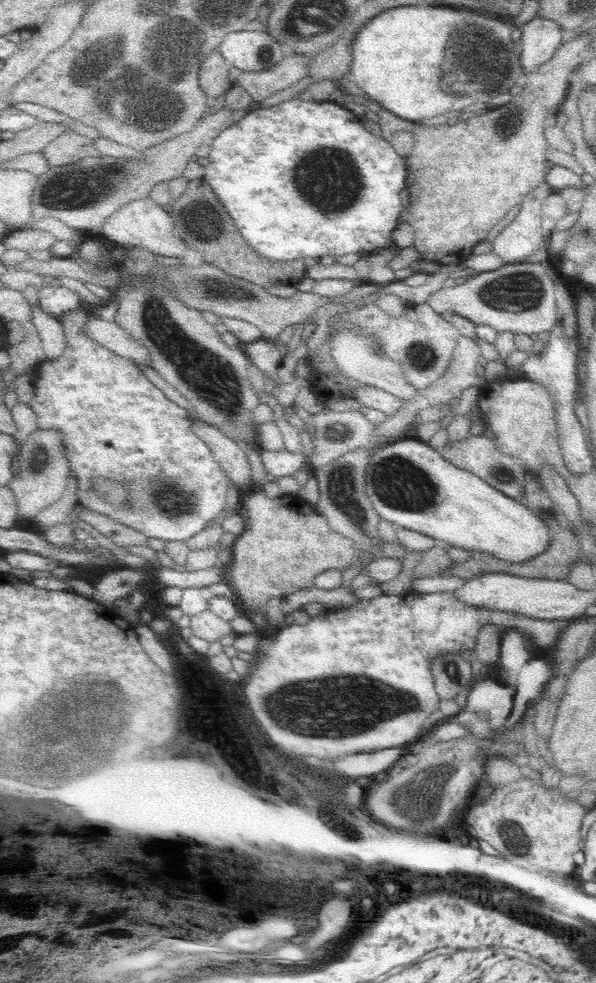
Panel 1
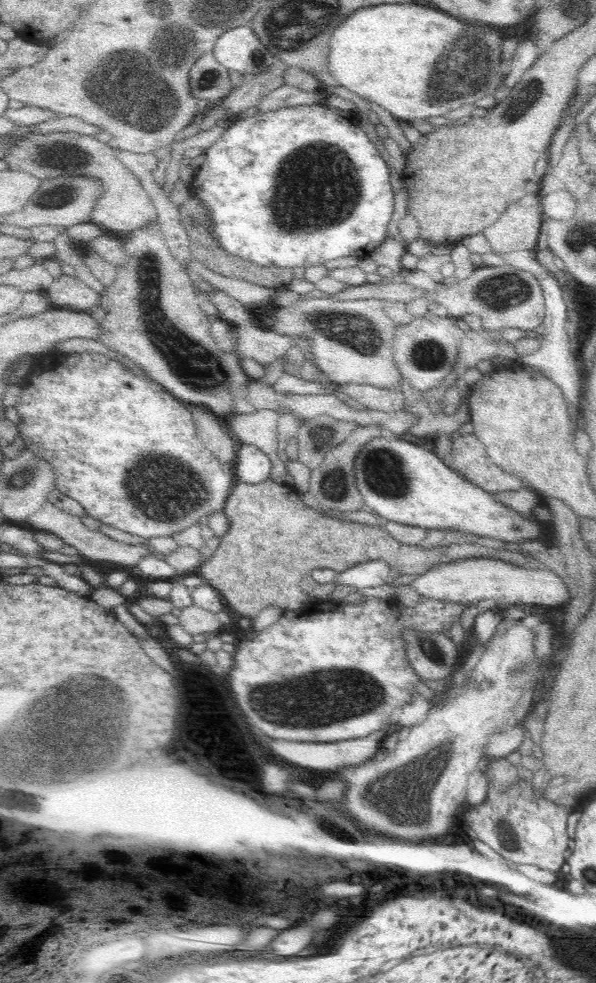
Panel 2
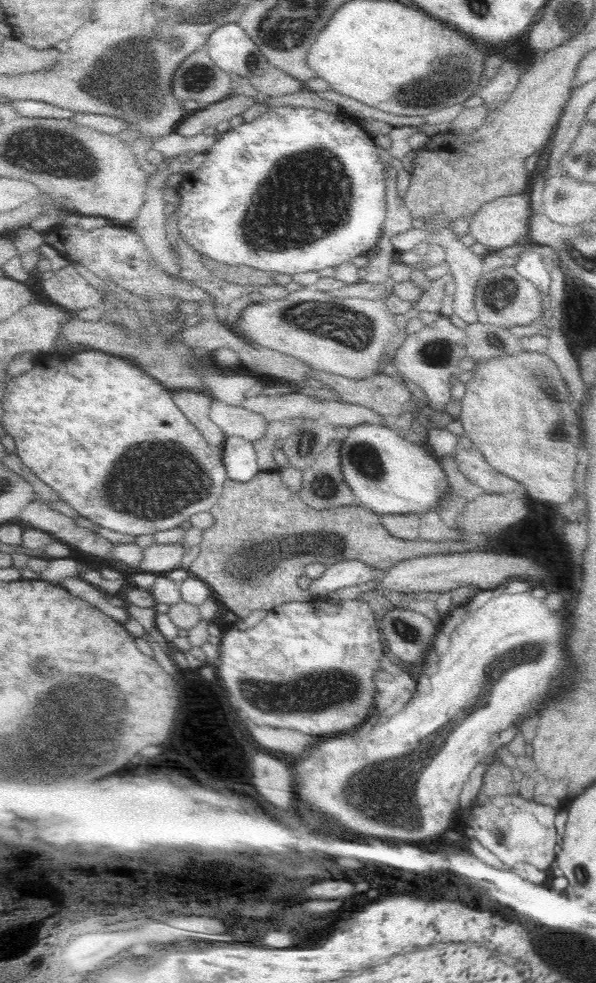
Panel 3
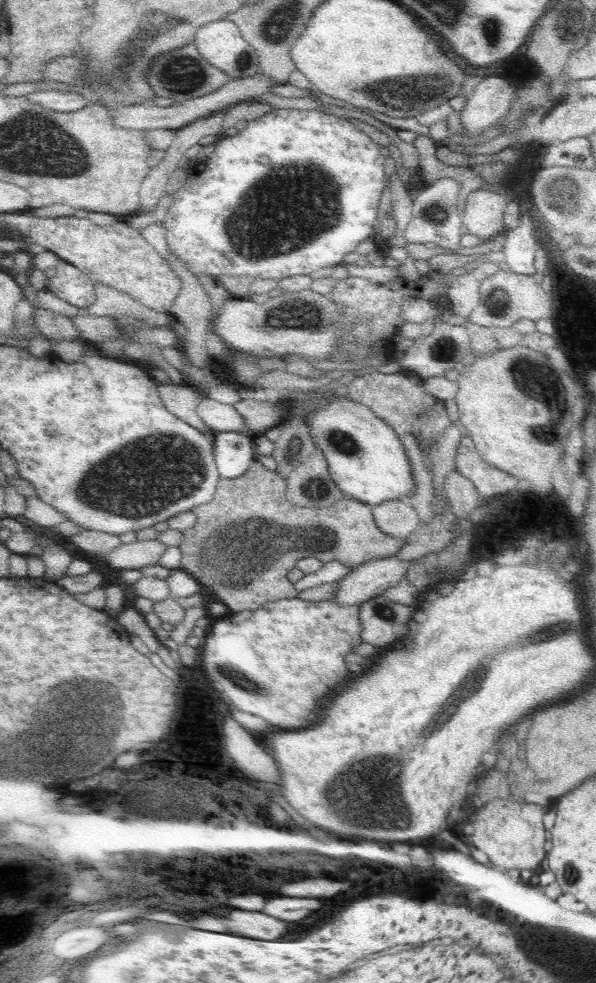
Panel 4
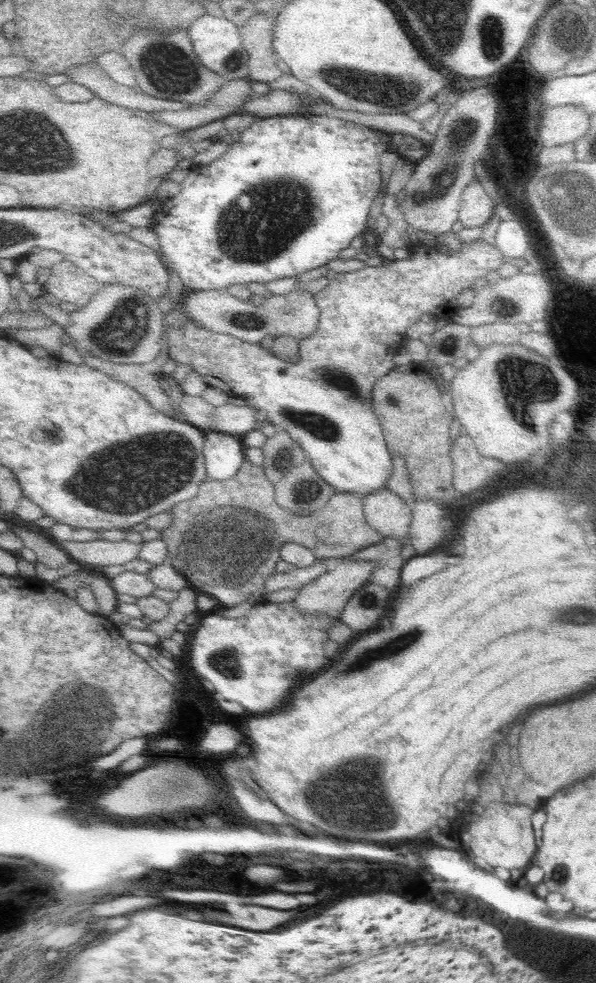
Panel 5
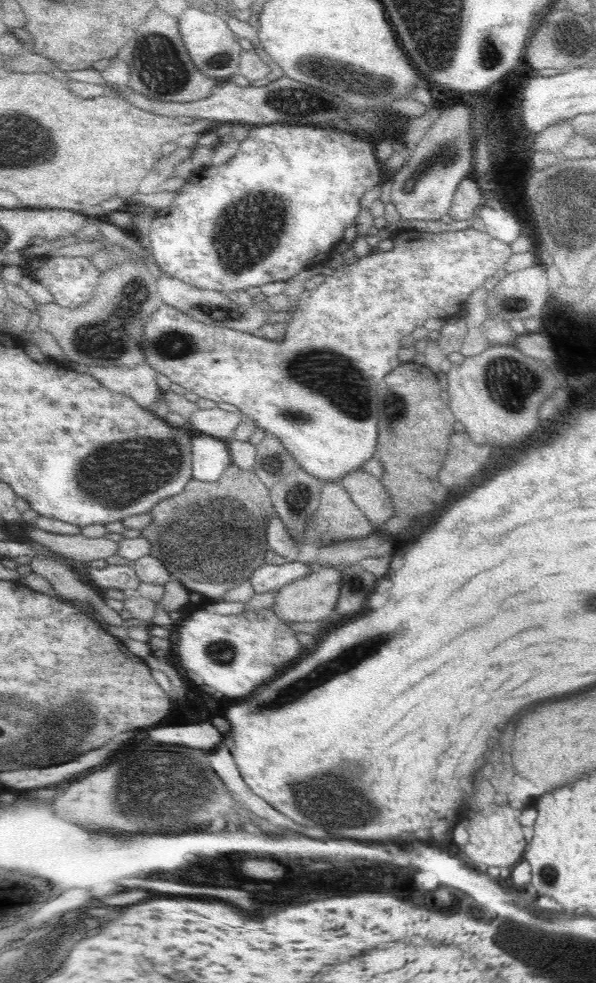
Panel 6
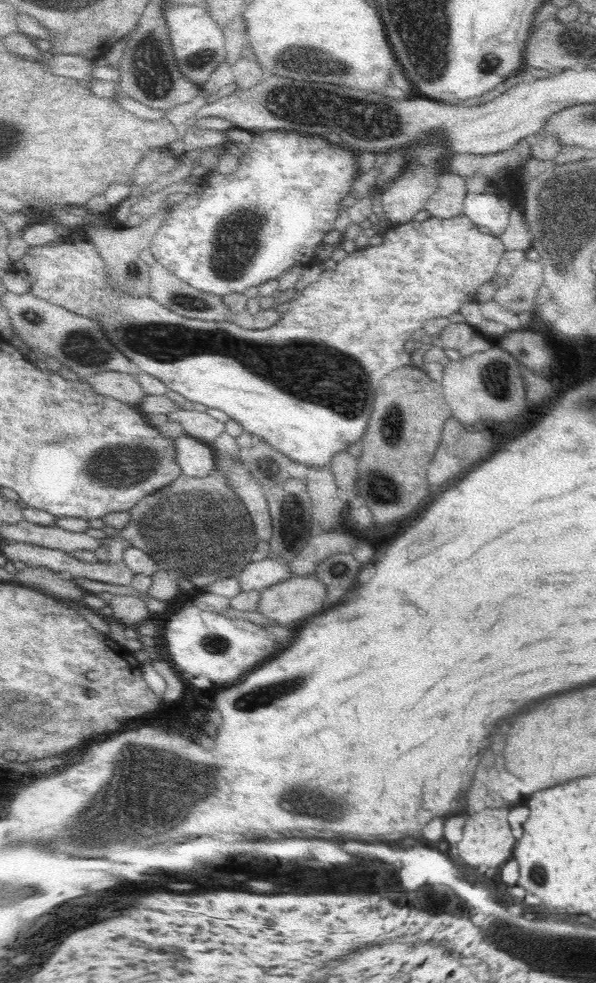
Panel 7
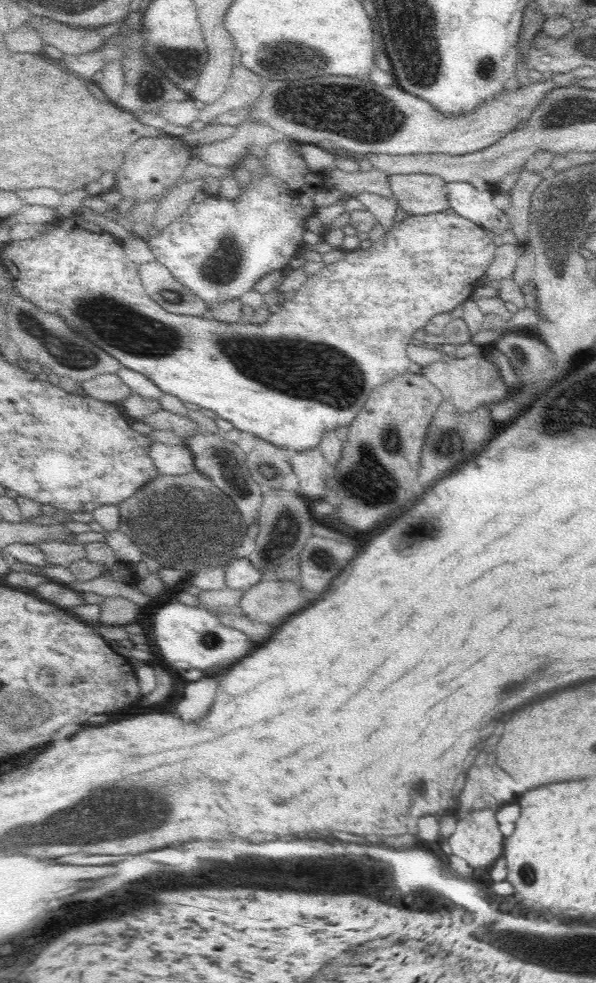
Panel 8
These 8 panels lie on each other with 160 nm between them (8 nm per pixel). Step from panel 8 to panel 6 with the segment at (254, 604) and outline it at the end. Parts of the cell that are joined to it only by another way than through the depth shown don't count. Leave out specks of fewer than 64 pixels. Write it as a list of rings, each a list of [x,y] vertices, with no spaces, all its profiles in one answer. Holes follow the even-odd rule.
[[[330,565],[316,566],[304,578],[282,586],[276,592],[274,603],[270,608],[276,613],[276,617],[287,623],[318,622],[330,617],[338,601],[338,592],[340,592],[340,571],[338,568]]]

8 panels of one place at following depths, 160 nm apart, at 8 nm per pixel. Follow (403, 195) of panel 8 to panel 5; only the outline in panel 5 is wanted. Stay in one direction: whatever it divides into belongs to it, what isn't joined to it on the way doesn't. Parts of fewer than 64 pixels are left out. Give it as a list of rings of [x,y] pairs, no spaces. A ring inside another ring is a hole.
[[[476,179],[464,188],[458,210],[458,220],[466,228],[483,226],[492,216],[494,203]]]

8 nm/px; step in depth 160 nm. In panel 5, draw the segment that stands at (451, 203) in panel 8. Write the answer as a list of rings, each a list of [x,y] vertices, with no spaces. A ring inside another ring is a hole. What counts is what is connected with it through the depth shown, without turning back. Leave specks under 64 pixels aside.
[[[500,220],[494,245],[506,258],[521,258],[528,250],[528,236],[518,220]]]

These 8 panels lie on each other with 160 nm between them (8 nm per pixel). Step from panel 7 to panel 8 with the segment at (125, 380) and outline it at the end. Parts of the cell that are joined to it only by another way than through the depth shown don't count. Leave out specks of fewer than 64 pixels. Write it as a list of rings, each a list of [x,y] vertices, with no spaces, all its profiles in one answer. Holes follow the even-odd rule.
[[[99,374],[78,382],[85,394],[96,400],[117,404],[131,394],[130,388],[114,374]]]

